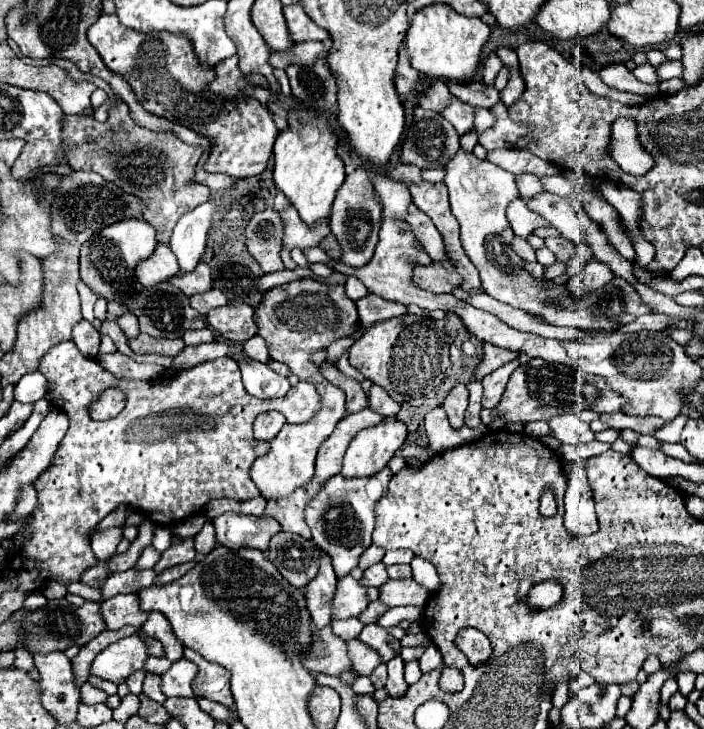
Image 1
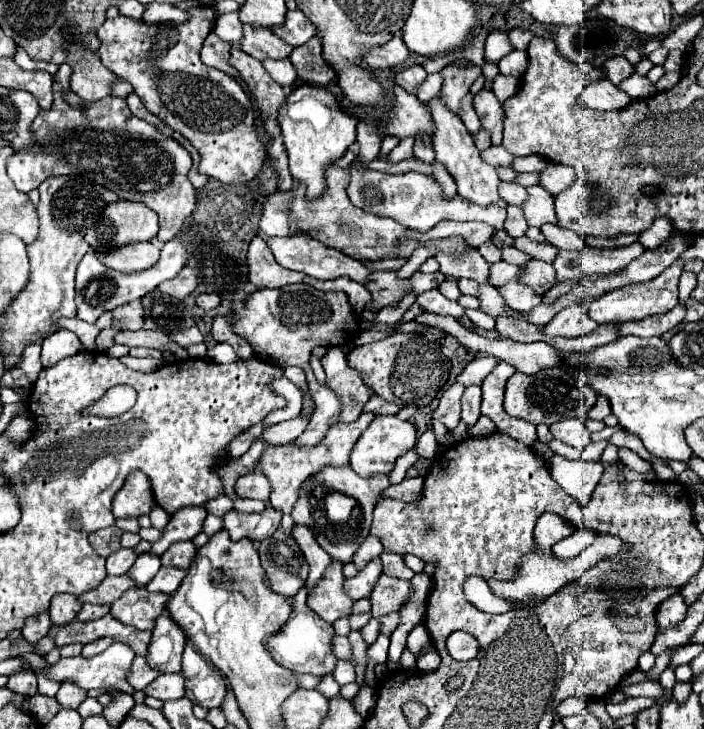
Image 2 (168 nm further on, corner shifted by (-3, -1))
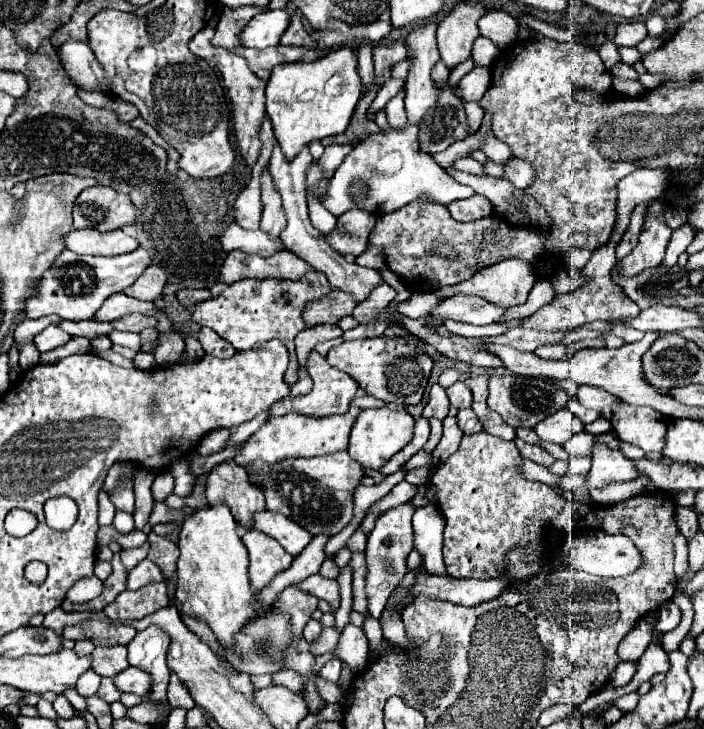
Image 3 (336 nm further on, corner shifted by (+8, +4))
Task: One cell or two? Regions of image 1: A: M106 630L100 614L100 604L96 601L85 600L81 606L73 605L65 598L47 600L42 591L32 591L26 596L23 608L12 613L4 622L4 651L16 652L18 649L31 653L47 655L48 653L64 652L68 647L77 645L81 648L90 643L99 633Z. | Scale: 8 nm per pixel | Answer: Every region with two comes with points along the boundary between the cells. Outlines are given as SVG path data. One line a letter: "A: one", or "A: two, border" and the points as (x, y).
A: two, border (47, 600), (38, 608), (31, 610), (22, 608)

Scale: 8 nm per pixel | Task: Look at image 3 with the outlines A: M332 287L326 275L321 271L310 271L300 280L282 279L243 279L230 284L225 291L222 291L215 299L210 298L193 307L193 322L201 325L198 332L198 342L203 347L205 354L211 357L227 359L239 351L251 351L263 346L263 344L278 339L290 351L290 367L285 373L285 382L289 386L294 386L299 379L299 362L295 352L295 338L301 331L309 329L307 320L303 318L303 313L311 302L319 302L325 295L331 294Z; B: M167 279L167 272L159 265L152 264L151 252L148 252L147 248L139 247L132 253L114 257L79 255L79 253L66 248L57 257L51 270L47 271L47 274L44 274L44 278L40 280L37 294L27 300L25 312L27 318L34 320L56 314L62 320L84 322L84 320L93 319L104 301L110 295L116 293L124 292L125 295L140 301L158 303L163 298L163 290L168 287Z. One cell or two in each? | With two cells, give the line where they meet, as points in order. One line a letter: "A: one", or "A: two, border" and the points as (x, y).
A: two, border (201, 326), (207, 326), (215, 330), (236, 352)
B: two, border (153, 264), (138, 278), (123, 291)

